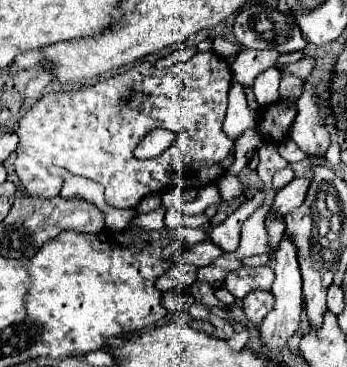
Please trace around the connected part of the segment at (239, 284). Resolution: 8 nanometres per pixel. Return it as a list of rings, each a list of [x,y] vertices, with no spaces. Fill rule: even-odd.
[[[239,267],[237,271],[229,273],[229,277],[225,279],[225,289],[235,299],[241,301],[251,291],[257,291],[257,289],[269,291],[273,285],[273,279],[275,279],[275,273],[271,267]]]

